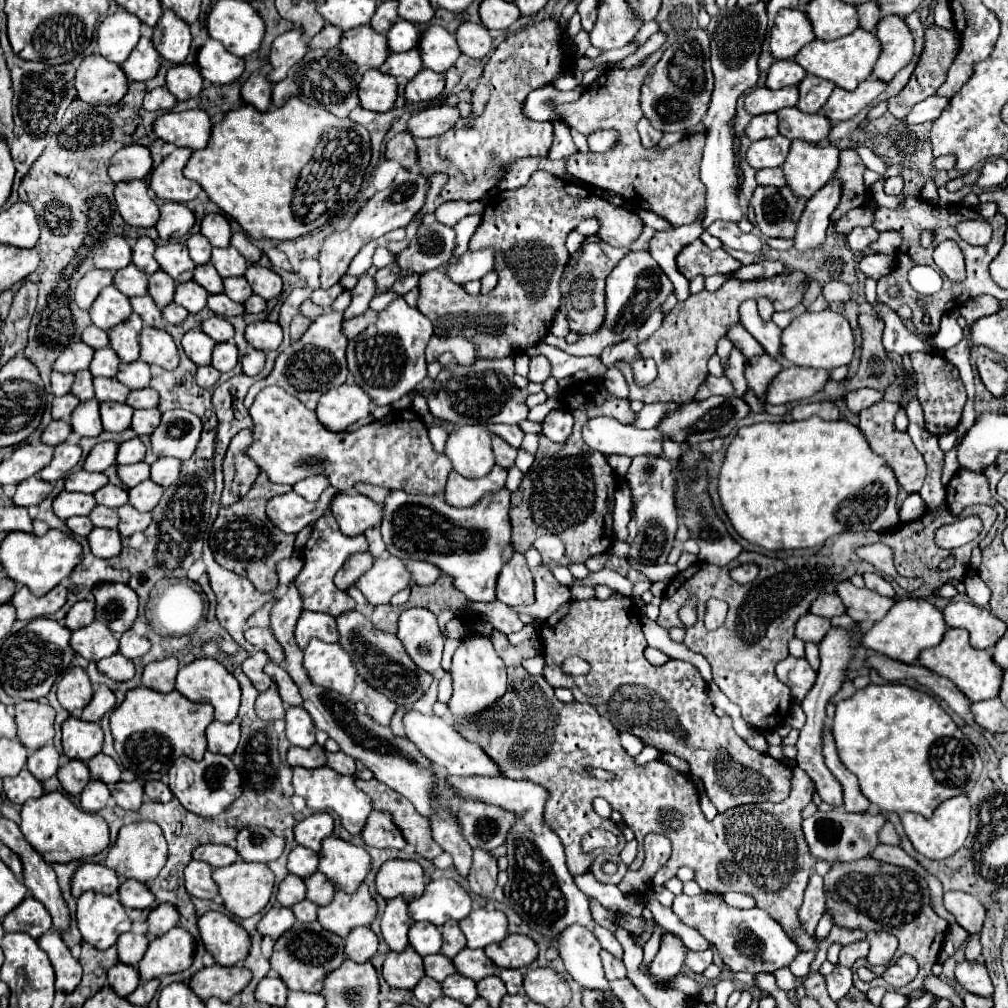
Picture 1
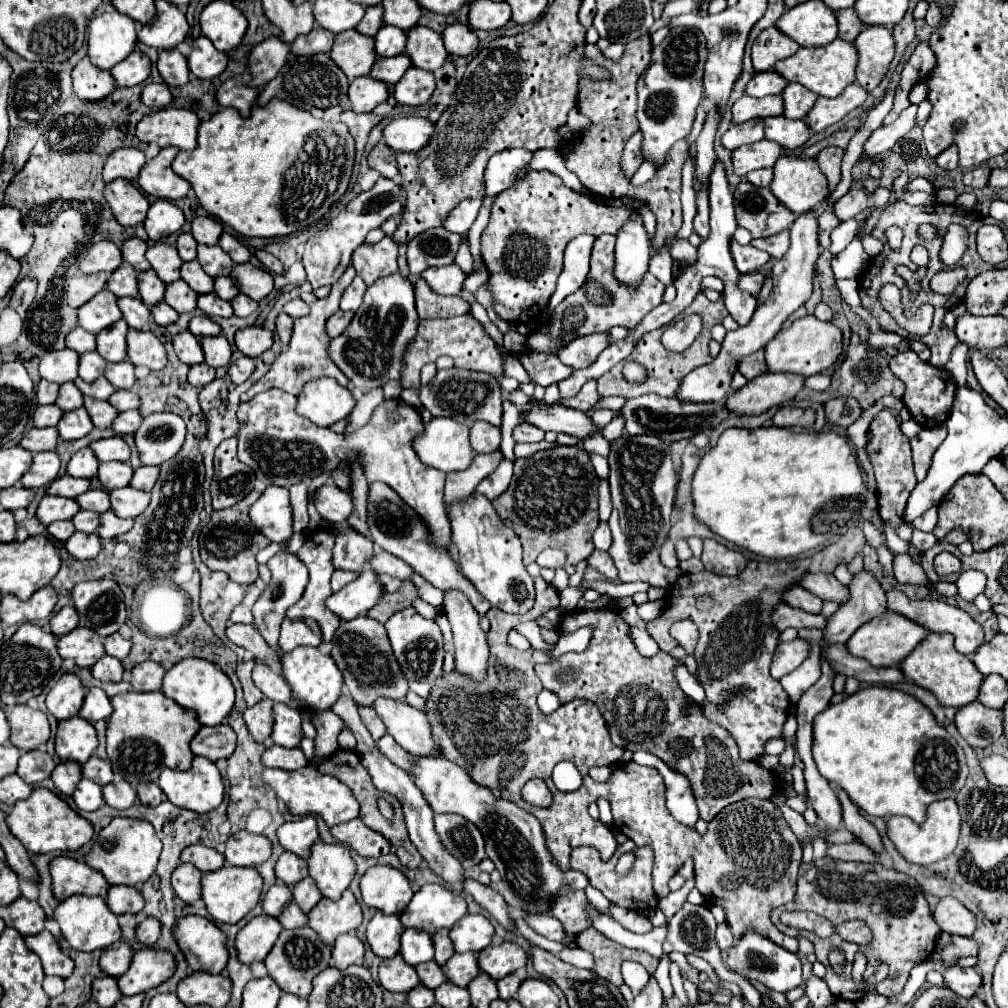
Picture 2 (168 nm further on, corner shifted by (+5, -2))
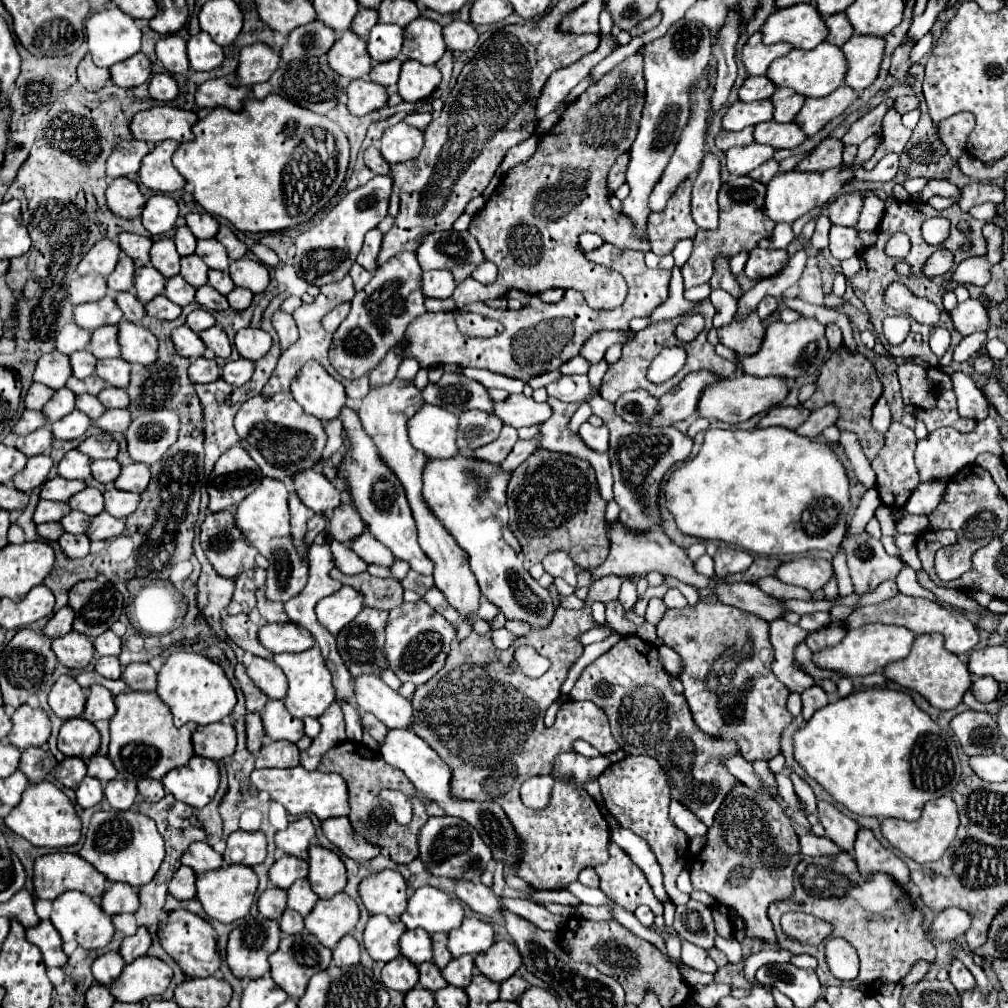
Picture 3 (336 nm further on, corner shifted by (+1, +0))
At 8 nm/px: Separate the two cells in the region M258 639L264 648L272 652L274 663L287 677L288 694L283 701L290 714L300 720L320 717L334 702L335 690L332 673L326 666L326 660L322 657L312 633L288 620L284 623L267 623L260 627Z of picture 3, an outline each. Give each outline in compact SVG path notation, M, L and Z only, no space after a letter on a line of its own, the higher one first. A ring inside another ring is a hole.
M289 620L284 623L267 623L260 627L258 639L272 654L301 653L316 645L308 629Z
M315 645L301 653L273 654L273 661L282 669L287 677L288 694L283 699L284 705L293 717L304 720L307 717L317 718L322 715L328 706L335 700L335 690L332 673L326 666L320 648Z

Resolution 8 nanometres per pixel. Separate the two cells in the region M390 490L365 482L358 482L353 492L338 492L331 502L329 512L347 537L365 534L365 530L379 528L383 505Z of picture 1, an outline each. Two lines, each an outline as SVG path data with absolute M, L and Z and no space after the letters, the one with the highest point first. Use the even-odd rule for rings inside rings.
M358 482L355 491L365 497L369 497L369 499L381 506L384 505L386 498L389 497L391 492L387 488L374 486L365 482Z
M338 492L331 502L329 512L347 537L365 534L365 530L379 528L383 507L358 492Z

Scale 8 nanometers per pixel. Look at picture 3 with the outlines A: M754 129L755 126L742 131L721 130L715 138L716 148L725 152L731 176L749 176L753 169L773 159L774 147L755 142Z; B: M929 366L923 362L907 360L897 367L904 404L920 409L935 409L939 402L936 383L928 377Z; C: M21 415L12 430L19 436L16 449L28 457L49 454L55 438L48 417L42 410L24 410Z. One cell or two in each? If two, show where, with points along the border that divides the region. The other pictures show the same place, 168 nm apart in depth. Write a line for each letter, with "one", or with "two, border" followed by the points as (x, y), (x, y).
A: two, border (754, 142), (747, 145), (732, 146), (725, 152)
B: one
C: two, border (49, 425), (44, 424), (27, 434), (19, 436)

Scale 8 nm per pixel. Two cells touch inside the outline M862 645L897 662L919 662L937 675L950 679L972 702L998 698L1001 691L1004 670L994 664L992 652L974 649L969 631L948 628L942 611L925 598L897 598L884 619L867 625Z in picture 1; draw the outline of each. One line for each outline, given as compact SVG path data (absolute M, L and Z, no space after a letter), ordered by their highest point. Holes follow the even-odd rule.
M897 598L884 619L867 625L862 645L897 662L916 663L924 649L936 647L941 643L947 629L945 616L932 602L925 598Z
M950 627L936 647L924 649L919 655L918 662L923 667L950 679L970 701L983 701L998 698L1001 691L1004 670L994 664L992 652L974 649L970 644L969 631L963 628Z

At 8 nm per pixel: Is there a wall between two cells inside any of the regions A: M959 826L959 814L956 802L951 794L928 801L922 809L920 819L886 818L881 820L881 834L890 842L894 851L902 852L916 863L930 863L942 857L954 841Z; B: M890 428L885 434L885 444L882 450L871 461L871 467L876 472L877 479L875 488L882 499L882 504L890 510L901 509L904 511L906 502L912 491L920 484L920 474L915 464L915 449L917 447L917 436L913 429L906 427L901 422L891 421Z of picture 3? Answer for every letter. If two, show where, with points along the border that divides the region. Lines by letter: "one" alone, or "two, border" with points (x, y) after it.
A: one
B: one

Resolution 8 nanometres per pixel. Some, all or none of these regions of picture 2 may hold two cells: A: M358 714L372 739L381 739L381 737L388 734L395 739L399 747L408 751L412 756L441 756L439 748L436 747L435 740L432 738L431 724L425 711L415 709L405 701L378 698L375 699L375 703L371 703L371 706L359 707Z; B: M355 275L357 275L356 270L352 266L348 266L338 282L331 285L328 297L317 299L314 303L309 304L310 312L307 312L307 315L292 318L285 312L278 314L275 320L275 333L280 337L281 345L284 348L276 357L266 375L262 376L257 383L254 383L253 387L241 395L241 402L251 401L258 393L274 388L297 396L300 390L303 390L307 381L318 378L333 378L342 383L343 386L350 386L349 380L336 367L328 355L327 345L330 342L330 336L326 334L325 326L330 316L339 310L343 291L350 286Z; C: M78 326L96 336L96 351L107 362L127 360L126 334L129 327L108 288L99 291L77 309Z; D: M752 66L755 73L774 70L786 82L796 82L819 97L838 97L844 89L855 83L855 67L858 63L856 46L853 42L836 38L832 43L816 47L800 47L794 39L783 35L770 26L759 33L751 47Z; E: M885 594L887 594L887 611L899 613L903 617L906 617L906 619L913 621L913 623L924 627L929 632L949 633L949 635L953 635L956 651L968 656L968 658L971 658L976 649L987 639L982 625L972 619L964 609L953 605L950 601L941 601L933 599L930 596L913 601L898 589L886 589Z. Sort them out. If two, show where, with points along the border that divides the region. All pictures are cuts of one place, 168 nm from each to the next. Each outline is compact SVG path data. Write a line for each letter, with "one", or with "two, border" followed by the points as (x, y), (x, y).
A: two, border (371, 706), (383, 723), (387, 733)
B: two, border (294, 318), (290, 338), (284, 347)
C: two, border (122, 318), (119, 318), (94, 335)
D: two, border (799, 46), (792, 54), (781, 58), (773, 66), (773, 69)
E: one

